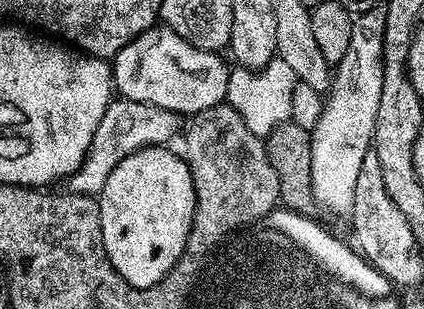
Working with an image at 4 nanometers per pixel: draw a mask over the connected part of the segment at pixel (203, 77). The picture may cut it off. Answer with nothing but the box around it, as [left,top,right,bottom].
[112,24,231,116]

